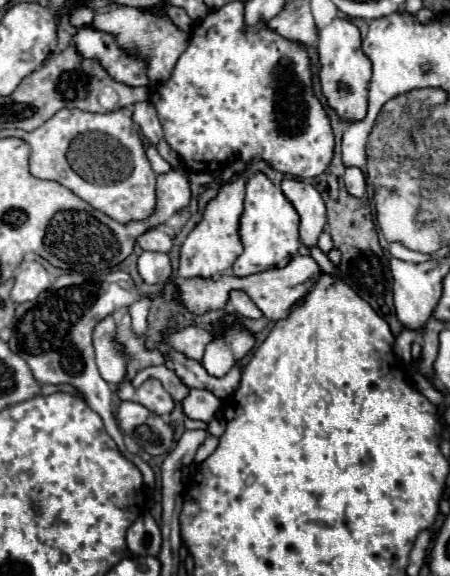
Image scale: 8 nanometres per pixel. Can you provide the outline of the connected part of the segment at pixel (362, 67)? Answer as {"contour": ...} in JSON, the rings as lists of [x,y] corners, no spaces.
{"contour":[[[334,19],[330,25],[318,29],[318,57],[320,57],[320,87],[326,105],[338,113],[342,121],[360,121],[368,109],[368,83],[372,77],[372,63],[362,51],[360,31],[348,19]]]}

